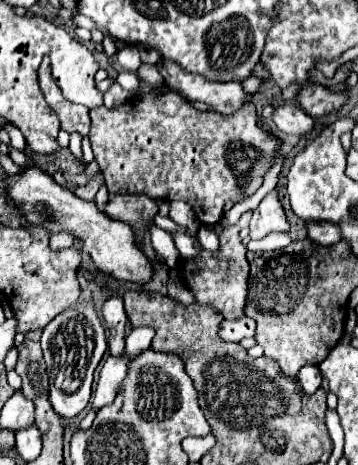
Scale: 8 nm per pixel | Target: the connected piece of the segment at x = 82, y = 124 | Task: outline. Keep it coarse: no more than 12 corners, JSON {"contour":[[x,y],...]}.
{"contour":[[48,67],[40,69],[40,89],[58,113],[66,133],[90,131],[90,115],[84,105],[68,103],[54,85]]}

